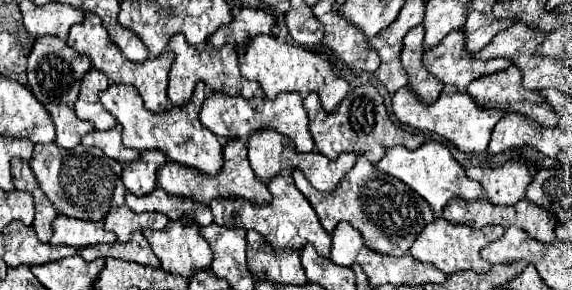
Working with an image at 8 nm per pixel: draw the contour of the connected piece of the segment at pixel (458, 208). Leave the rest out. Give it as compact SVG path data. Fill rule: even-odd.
M451 199L445 209L443 209L443 219L451 223L461 223L461 225L471 225L471 227L485 227L485 225L519 225L523 231L529 233L529 237L543 241L543 243L553 243L555 241L555 217L547 213L547 209L533 205L527 199L521 199L519 205L495 205L487 199L477 199L477 201L465 201L465 199Z

